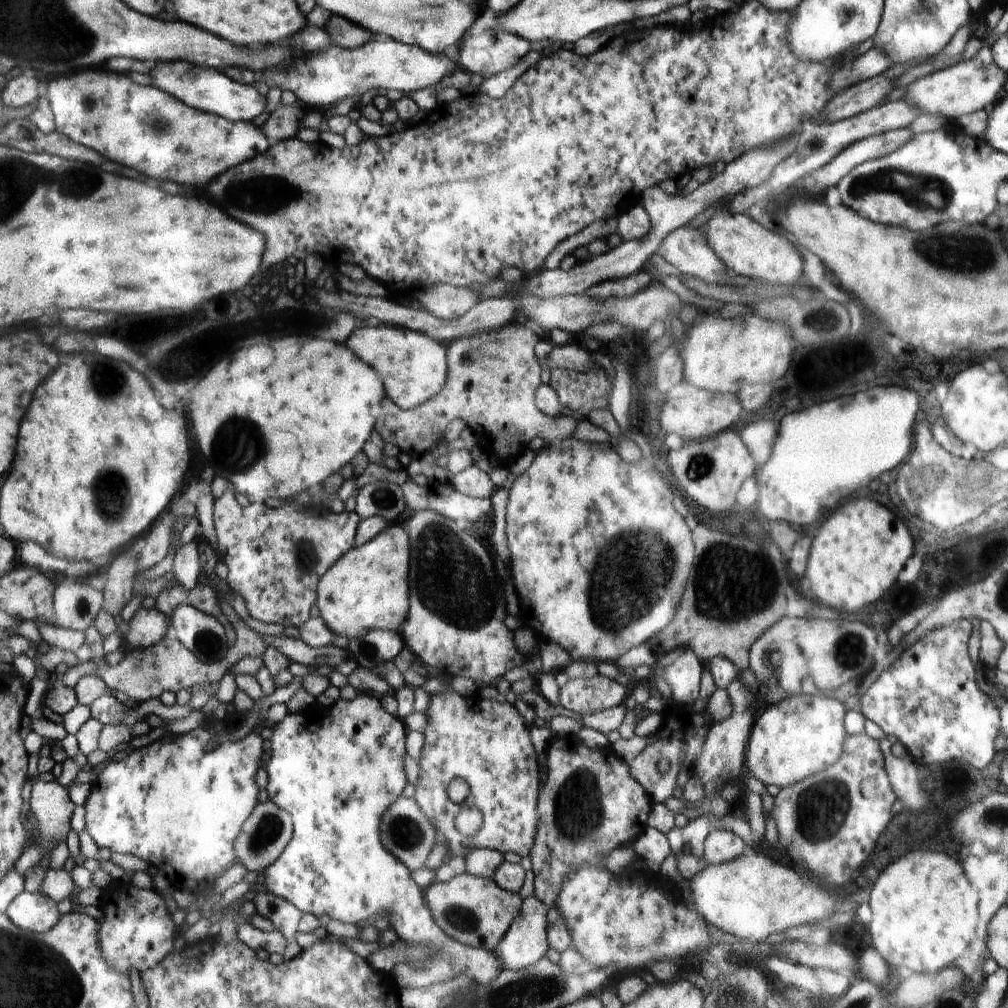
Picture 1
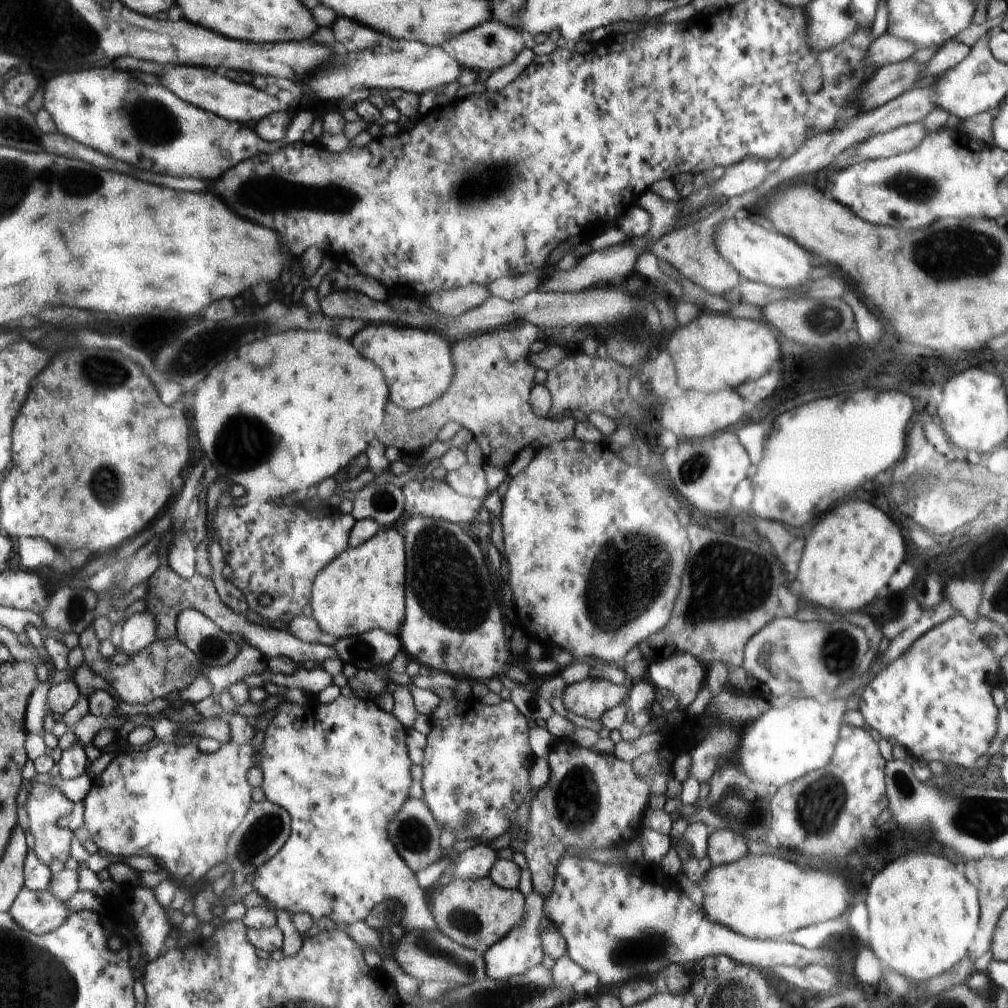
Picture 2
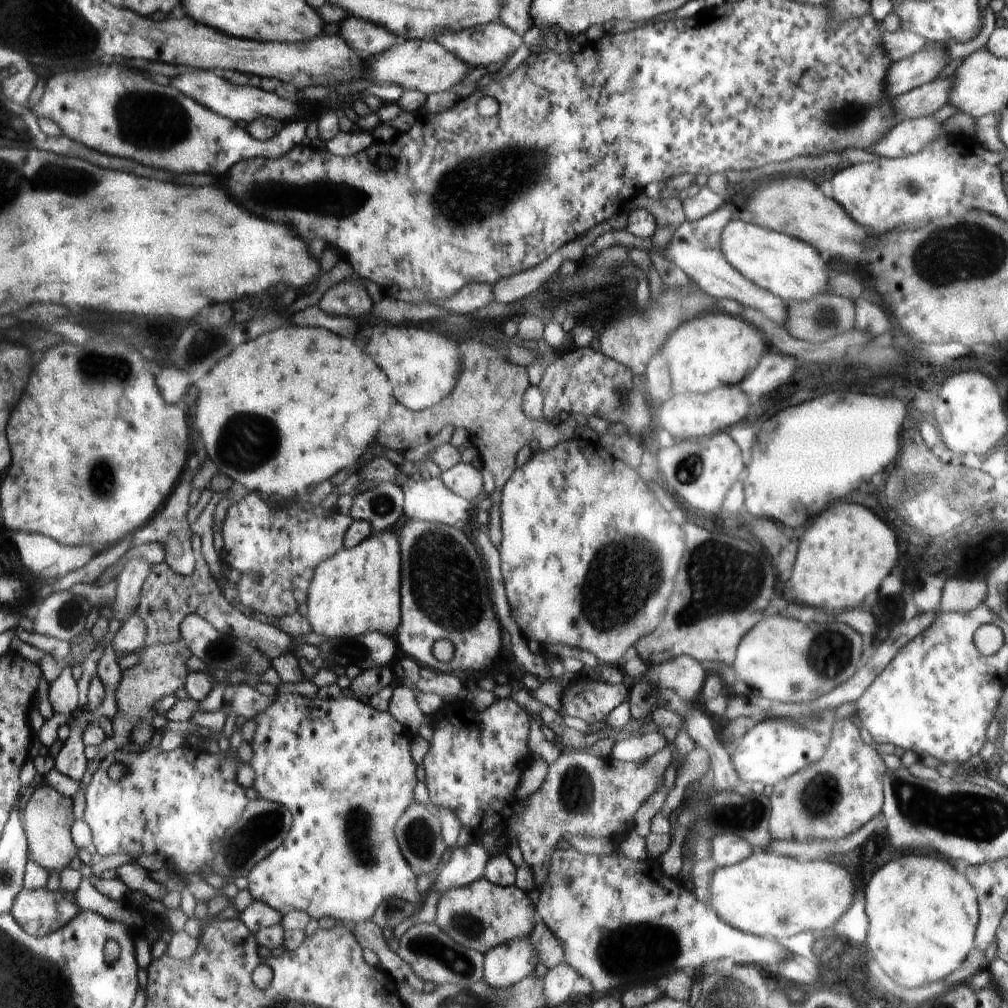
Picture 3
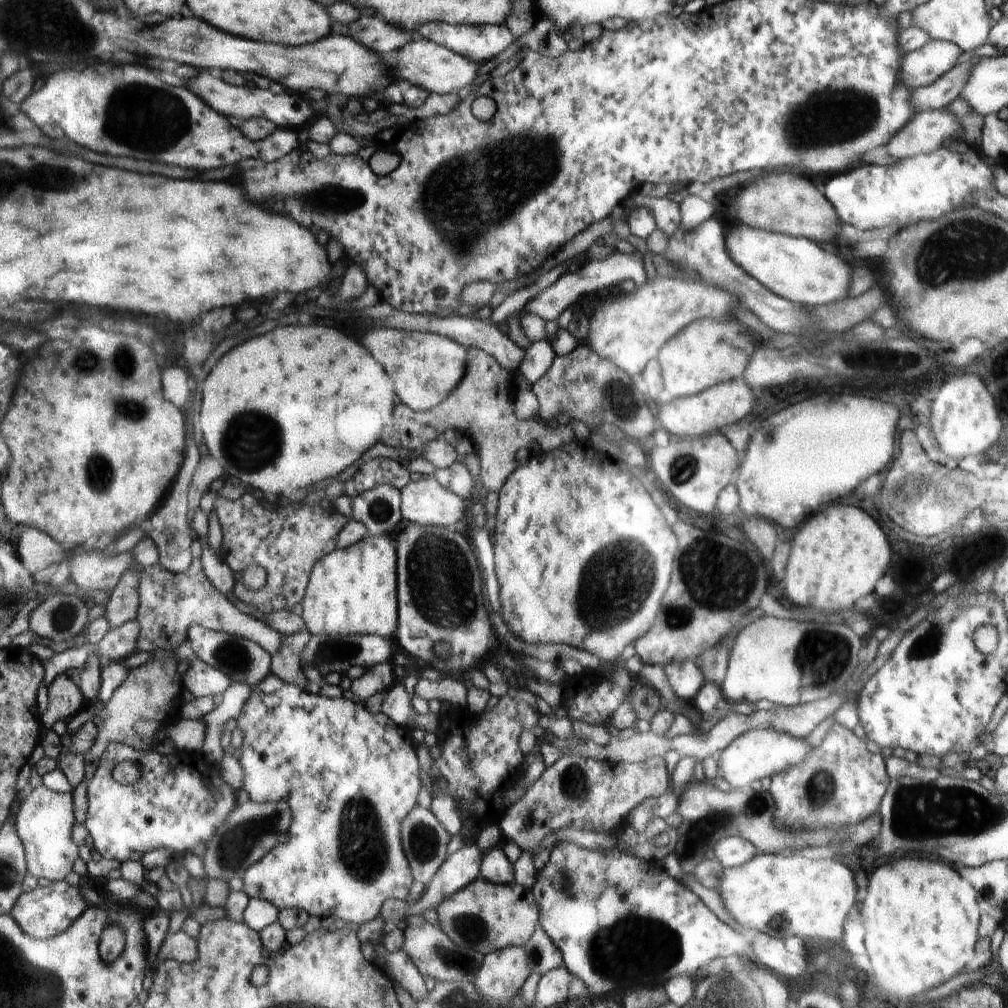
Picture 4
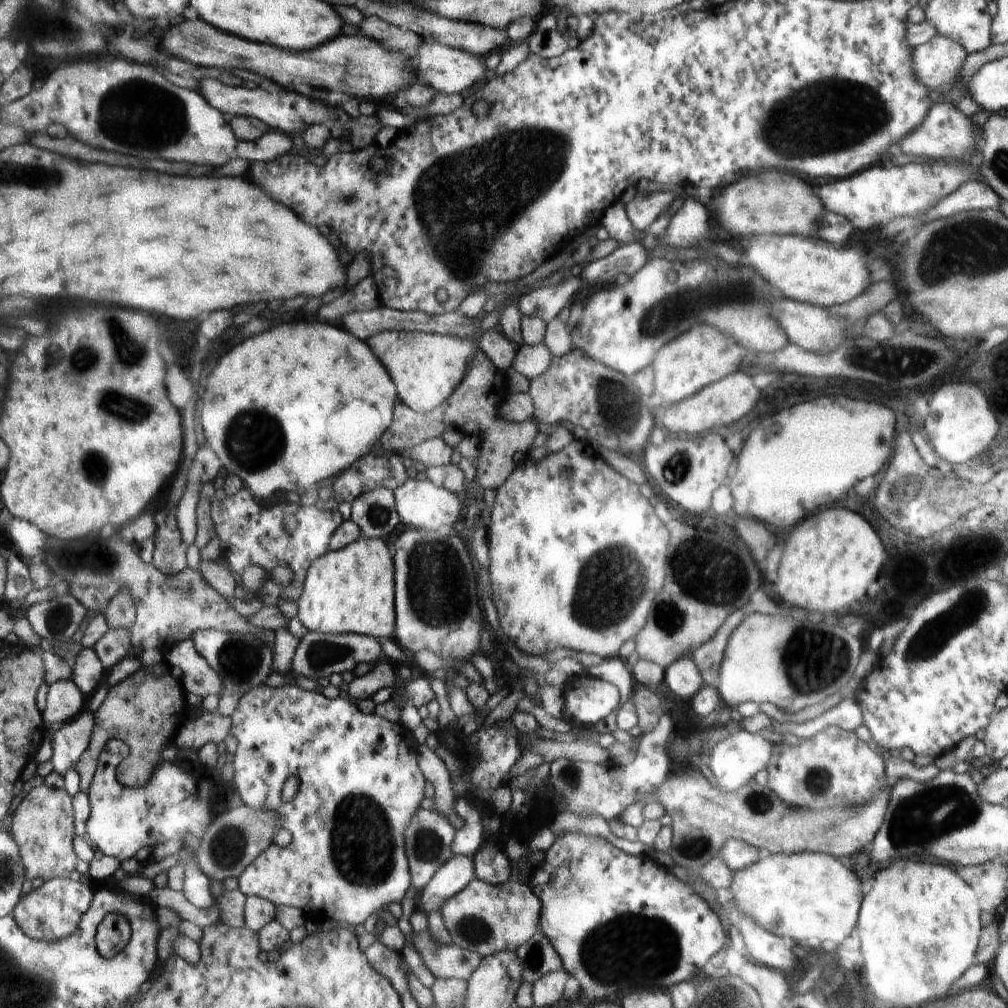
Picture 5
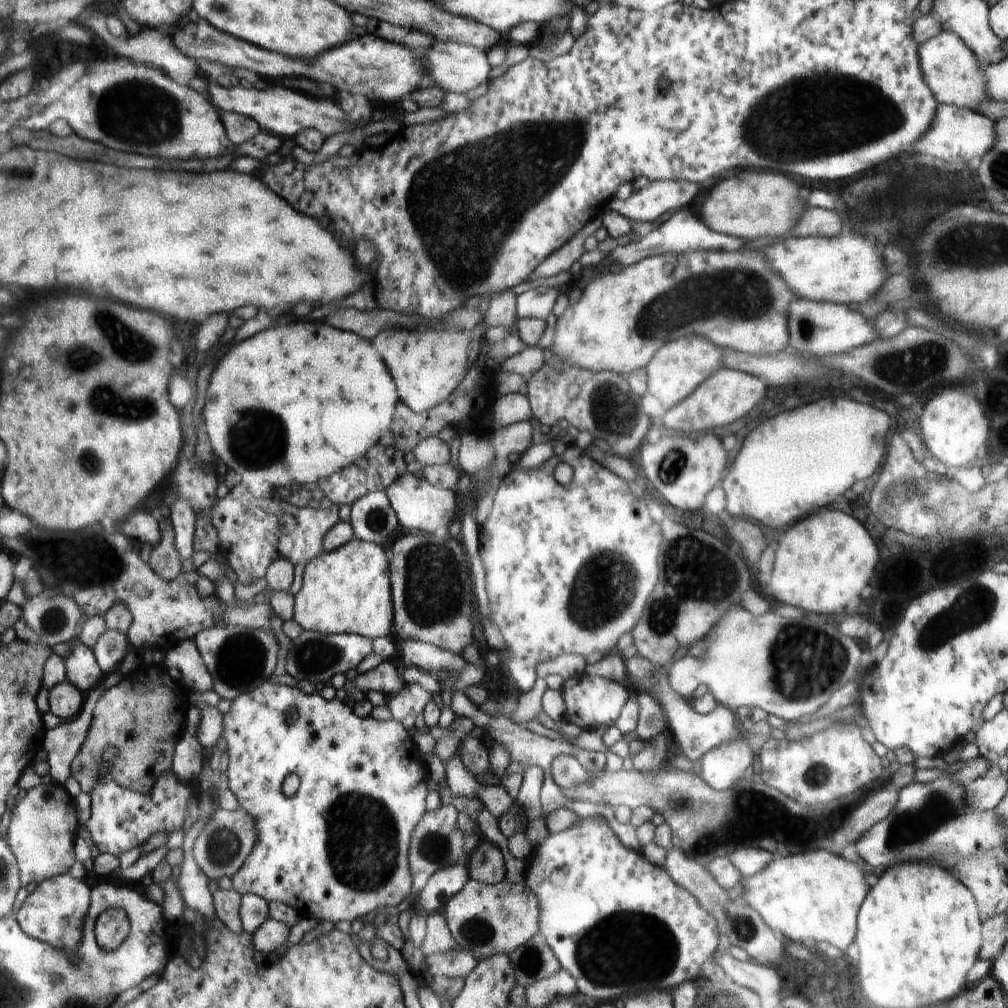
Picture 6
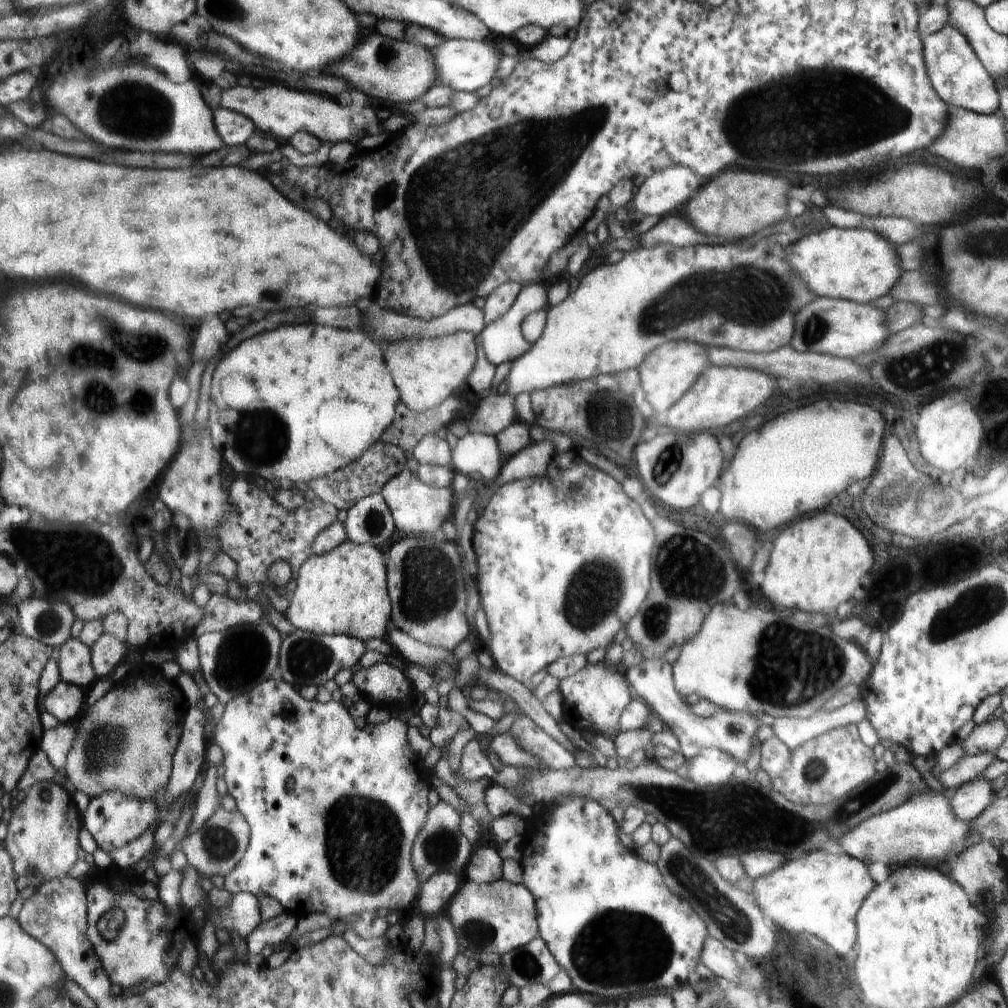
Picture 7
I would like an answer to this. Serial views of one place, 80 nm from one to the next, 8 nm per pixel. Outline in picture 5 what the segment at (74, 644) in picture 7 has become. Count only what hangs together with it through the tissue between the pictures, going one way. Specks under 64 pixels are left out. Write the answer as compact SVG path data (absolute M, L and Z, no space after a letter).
M82 648L76 658L75 666L72 667L71 680L80 690L84 691L84 694L92 697L102 684L105 666L100 662L93 648Z

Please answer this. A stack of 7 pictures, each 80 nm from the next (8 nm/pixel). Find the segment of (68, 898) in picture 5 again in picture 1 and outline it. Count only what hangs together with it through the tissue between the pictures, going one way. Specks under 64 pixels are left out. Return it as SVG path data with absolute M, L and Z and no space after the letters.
M23 891L10 902L5 914L15 926L44 934L54 929L62 918L57 906L58 903L41 891Z

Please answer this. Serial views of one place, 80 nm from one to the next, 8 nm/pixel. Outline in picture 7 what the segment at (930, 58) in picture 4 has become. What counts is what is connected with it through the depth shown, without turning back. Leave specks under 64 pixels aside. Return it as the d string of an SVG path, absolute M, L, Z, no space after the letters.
M952 25L922 40L925 70L936 94L949 106L989 115L999 110L999 94L993 78L979 61L965 36Z

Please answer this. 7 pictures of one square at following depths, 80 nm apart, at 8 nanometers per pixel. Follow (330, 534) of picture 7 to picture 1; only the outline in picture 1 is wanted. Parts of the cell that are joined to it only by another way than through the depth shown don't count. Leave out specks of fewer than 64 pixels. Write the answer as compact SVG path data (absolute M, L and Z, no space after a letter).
M382 516L366 518L359 523L354 548L319 582L319 616L336 636L348 639L363 637L372 630L400 630L408 614L408 534L394 524L387 530Z

